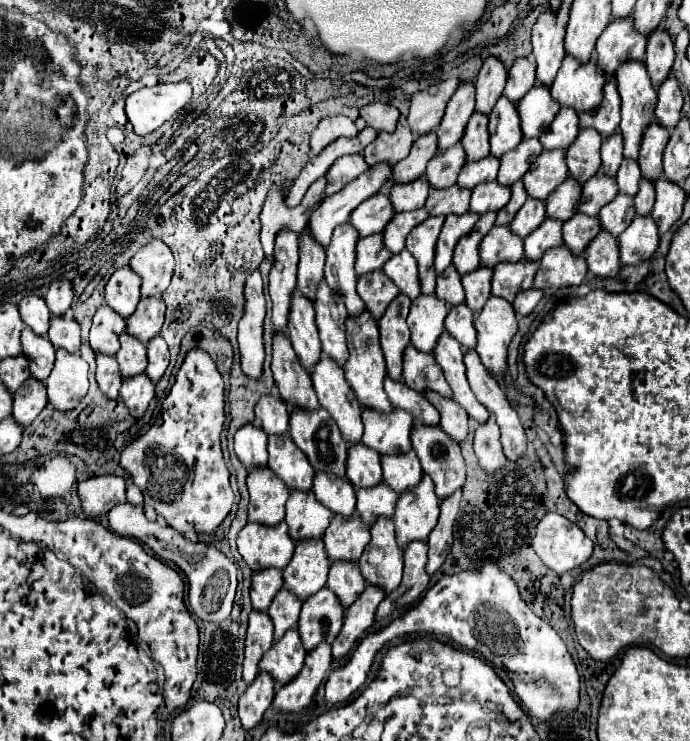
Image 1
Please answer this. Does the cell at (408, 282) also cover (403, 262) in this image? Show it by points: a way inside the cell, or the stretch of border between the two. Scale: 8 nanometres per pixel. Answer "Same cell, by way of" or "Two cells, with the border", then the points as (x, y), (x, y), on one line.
Same cell, by way of (411, 270)

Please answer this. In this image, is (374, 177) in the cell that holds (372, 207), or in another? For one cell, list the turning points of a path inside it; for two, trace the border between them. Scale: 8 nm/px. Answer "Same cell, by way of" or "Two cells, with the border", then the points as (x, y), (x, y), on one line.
Two cells, with the border (350, 221), (353, 210), (358, 208), (361, 202), (374, 196), (377, 192), (385, 190)

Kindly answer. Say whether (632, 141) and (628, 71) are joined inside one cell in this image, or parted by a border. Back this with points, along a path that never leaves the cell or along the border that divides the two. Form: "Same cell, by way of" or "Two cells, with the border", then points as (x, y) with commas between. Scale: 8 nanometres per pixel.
Same cell, by way of (627, 129)

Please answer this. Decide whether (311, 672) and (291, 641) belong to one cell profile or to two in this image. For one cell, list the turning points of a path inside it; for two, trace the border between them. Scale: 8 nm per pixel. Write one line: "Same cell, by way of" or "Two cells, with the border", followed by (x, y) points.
Two cells, with the border (277, 688), (284, 686), (284, 683), (290, 682), (293, 678), (295, 678), (297, 674), (299, 674), (300, 667), (303, 667), (304, 659), (308, 651)

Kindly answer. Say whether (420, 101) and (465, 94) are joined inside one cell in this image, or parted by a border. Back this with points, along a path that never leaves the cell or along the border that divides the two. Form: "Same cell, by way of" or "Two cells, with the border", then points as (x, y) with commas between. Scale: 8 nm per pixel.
Two cells, with the border (436, 131), (445, 115), (447, 104), (455, 93), (457, 86), (459, 86), (460, 81)

